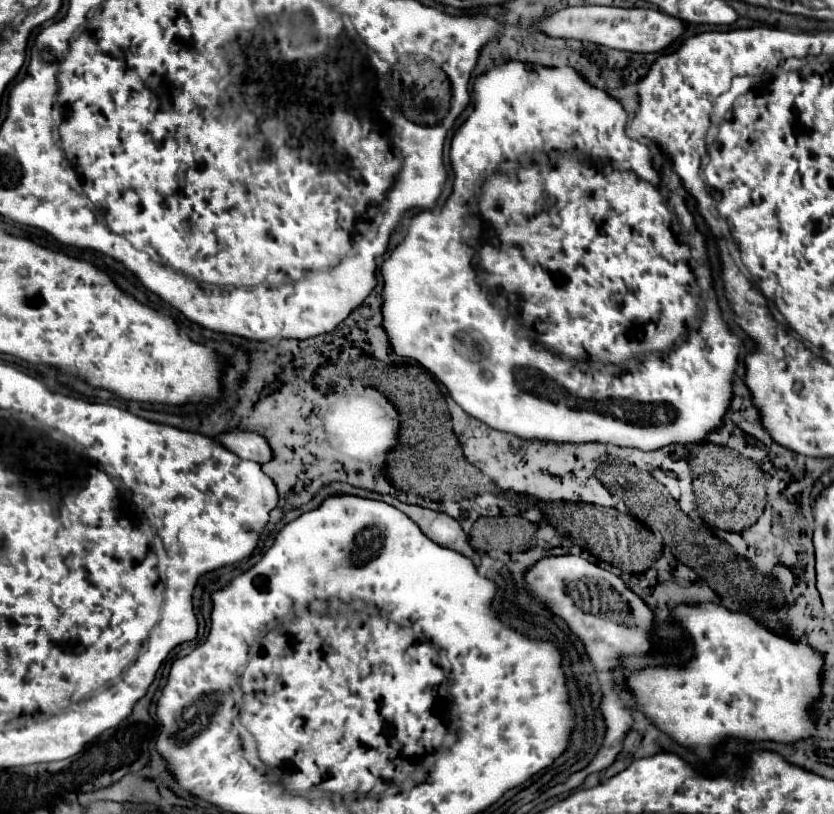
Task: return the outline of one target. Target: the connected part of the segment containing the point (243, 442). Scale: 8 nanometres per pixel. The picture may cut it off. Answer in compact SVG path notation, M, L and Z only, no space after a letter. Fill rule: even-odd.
M232 431L216 437L224 447L236 453L242 459L250 459L256 463L268 463L274 457L274 451L266 437L250 431Z

